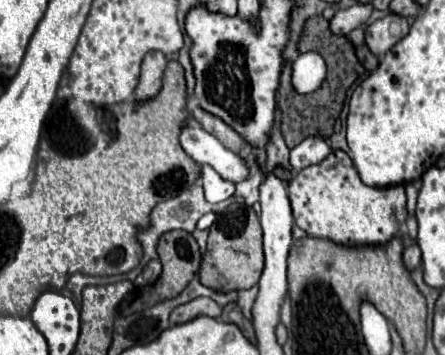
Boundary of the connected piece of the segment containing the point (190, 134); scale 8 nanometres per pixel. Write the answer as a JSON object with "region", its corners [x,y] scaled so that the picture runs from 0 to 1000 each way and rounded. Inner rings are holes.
{"region":[[[440,338],[409,349],[404,411],[445,462],[476,468],[499,501],[517,513],[544,513],[557,501],[557,468],[521,423],[508,423],[472,372],[449,361]]]}

